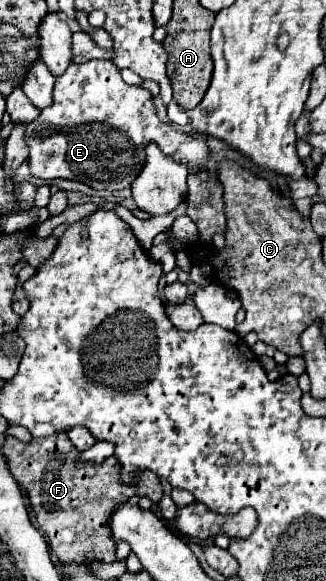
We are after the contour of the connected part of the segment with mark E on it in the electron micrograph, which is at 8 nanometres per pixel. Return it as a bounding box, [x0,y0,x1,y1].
[26,59,210,191]

